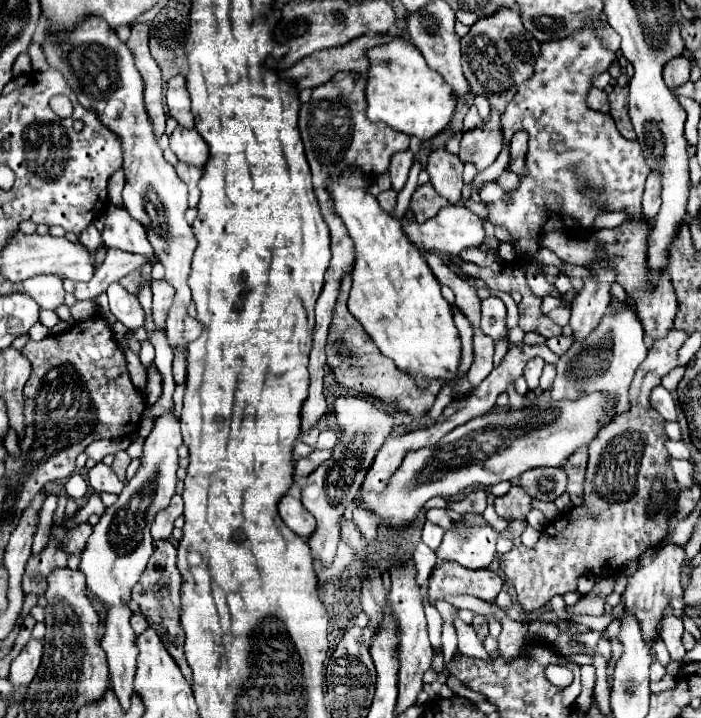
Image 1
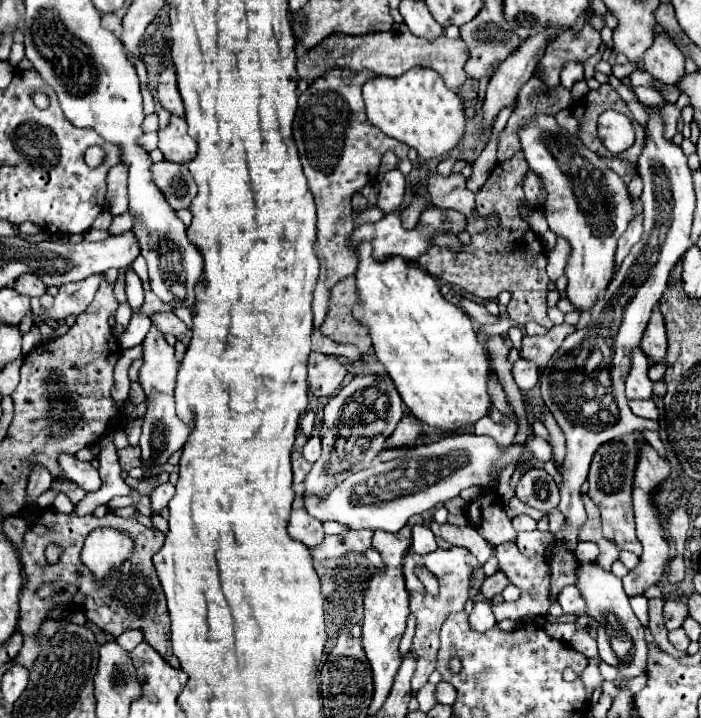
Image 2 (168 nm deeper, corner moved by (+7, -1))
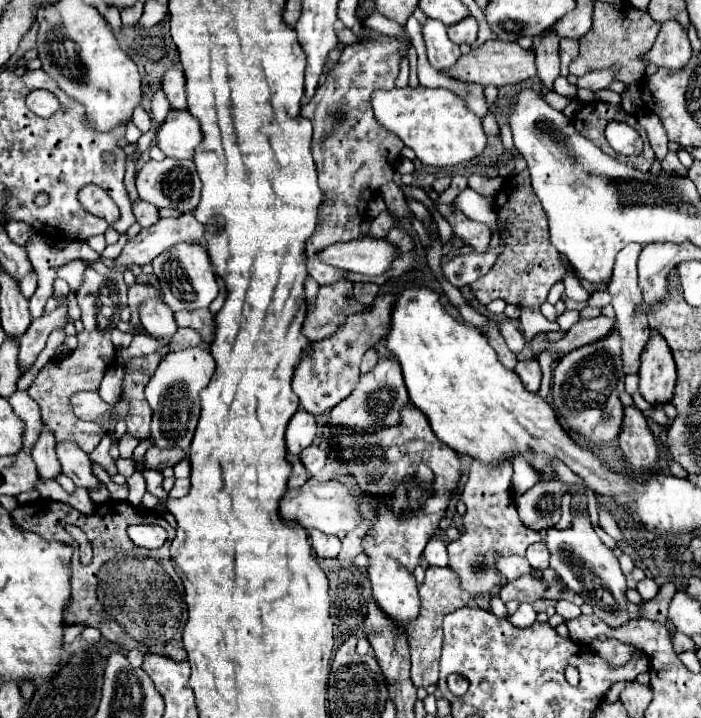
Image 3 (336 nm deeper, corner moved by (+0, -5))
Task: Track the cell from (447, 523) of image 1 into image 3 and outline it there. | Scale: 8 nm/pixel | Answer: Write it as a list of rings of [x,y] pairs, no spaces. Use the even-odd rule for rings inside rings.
[[[520,556],[498,558],[498,570],[502,570],[502,574],[506,574],[508,580],[520,578],[520,576],[524,576],[524,574],[530,574],[530,576],[536,574],[536,570],[528,564],[528,560],[526,560],[526,558],[520,558]]]

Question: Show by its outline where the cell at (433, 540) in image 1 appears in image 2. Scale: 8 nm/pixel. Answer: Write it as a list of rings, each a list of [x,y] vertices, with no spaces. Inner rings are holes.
[[[421,524],[421,526],[415,526],[413,530],[411,530],[411,548],[413,548],[413,552],[415,554],[429,554],[431,550],[435,550],[437,548],[437,540],[435,540],[435,536],[431,534],[431,530],[429,530],[429,526],[425,526],[425,524]]]

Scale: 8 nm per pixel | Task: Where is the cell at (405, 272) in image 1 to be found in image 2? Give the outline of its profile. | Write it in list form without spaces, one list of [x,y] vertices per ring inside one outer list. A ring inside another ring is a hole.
[[[361,242],[357,246],[357,258],[357,302],[353,306],[353,318],[361,326],[369,328],[373,350],[395,382],[395,388],[407,408],[425,424],[445,432],[473,426],[479,418],[487,416],[491,408],[491,400],[487,396],[487,374],[491,368],[489,358],[477,340],[471,318],[459,306],[447,302],[441,296],[435,278],[413,262],[399,256],[377,262],[373,258],[371,242]]]

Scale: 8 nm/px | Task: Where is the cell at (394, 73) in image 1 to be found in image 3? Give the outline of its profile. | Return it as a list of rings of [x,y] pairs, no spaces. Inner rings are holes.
[[[392,88],[376,90],[372,94],[372,106],[376,120],[386,130],[400,136],[400,140],[412,148],[422,164],[428,166],[456,166],[480,156],[486,148],[486,134],[482,120],[472,114],[466,104],[446,88]]]

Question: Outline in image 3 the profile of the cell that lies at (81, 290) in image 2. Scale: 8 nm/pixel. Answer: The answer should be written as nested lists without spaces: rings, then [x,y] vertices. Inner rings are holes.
[[[58,306],[54,312],[32,320],[32,324],[26,330],[26,334],[20,338],[20,354],[18,354],[20,376],[34,366],[38,354],[46,346],[46,340],[48,340],[50,332],[56,326],[64,326],[66,324],[66,316],[68,316],[68,306]]]

